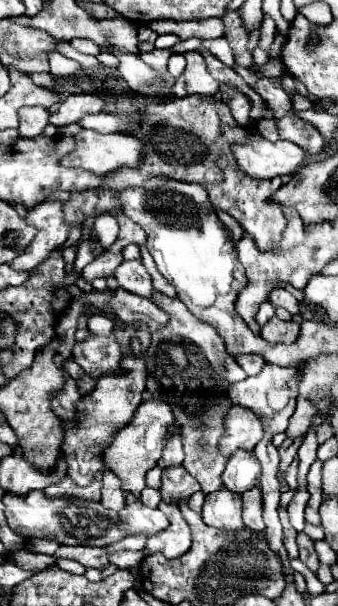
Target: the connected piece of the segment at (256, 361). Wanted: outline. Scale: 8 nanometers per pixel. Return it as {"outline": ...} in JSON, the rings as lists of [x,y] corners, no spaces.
{"outline":[[[240,354],[236,360],[238,360],[238,364],[246,370],[248,376],[258,374],[258,370],[262,370],[262,366],[266,364],[264,358],[258,358],[258,354]]]}

